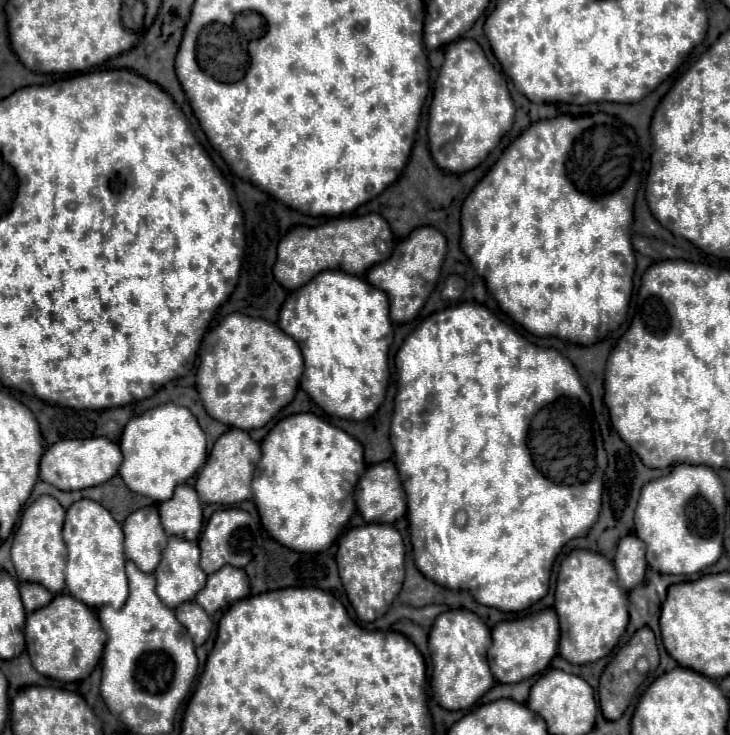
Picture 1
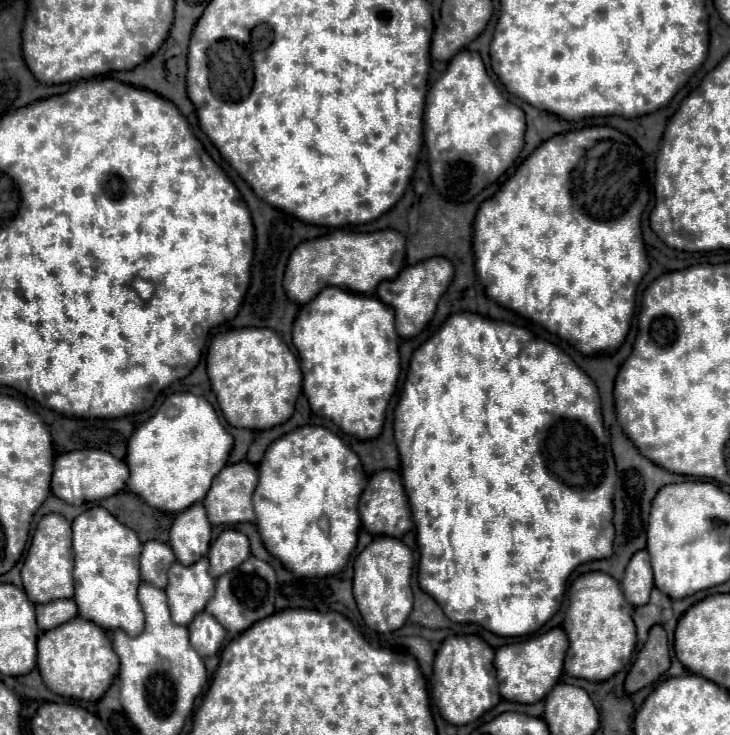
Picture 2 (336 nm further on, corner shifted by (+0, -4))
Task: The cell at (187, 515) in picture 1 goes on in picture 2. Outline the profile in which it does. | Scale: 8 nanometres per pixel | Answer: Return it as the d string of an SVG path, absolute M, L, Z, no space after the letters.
M200 502L174 518L174 524L170 528L170 546L176 554L176 560L184 562L184 566L190 566L192 562L196 562L196 558L206 556L210 540L212 526Z

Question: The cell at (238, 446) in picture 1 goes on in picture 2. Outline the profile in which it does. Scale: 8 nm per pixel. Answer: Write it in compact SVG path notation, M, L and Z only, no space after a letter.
M250 462L226 466L212 482L204 506L208 520L214 526L254 522L252 494L258 482L258 470Z

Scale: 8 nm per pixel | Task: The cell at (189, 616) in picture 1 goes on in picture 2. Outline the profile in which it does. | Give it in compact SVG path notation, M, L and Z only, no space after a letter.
M200 612L192 624L188 626L190 630L190 642L192 648L202 656L212 656L218 652L218 648L222 646L222 640L226 636L226 630L220 626L220 622L216 622L216 618L212 618L212 614L208 612Z

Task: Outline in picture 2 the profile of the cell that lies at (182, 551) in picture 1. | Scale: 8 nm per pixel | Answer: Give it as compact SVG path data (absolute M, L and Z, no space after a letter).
M200 558L192 566L178 562L168 570L168 606L176 624L188 626L200 614L212 596L214 578L208 574L208 558Z

